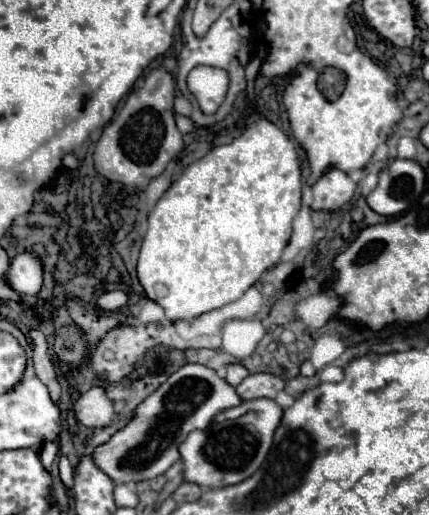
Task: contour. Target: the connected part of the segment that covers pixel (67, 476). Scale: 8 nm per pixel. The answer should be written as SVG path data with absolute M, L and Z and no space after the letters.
M65 454L59 456L59 478L67 490L67 496L73 498L73 466Z

